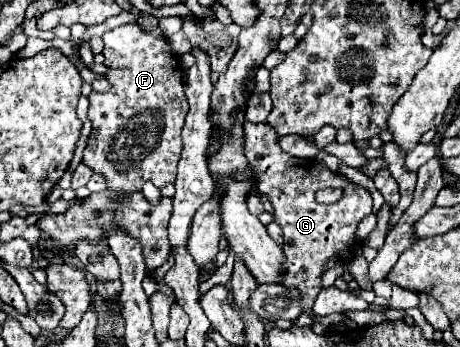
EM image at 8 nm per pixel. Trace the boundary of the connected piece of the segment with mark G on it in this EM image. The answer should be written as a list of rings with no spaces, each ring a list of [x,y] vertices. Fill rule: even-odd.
[[[249,120],[243,122],[245,128],[245,156],[255,172],[255,182],[259,194],[265,194],[273,204],[273,218],[283,228],[285,244],[285,262],[281,268],[281,282],[285,286],[297,286],[303,294],[303,312],[309,314],[315,296],[321,292],[321,274],[323,262],[331,256],[339,256],[341,260],[349,260],[351,252],[357,246],[355,230],[357,224],[371,214],[373,200],[371,192],[363,186],[349,184],[323,168],[317,160],[299,160],[295,156],[287,156],[281,152],[277,144],[277,132],[269,124],[253,124]],[[323,188],[341,188],[341,200],[333,204],[319,204],[315,194]]]

